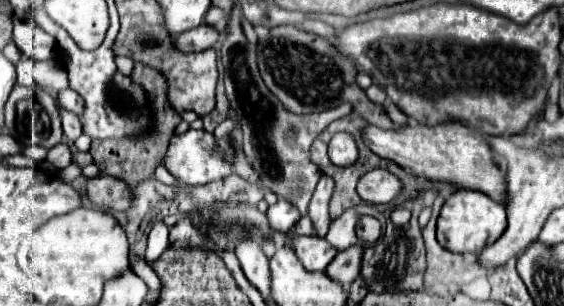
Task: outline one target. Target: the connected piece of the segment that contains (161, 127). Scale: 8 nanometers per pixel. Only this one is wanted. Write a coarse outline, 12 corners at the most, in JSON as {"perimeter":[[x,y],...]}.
{"perimeter":[[135,62],[133,82],[147,90],[155,132],[147,138],[93,140],[101,174],[135,192],[167,152],[181,116],[167,78]]}

